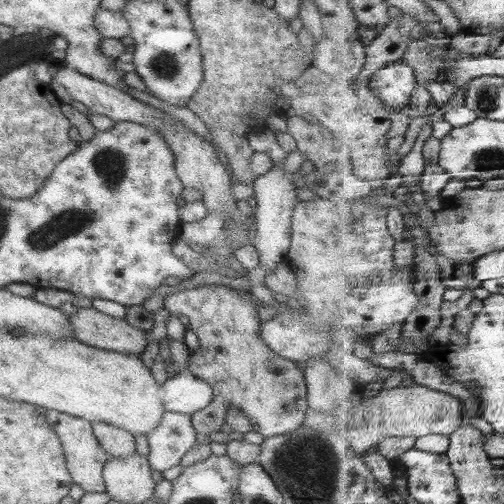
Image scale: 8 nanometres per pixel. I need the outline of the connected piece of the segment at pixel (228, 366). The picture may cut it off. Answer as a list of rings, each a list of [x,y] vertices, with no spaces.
[[[211,284],[190,289],[182,286],[177,293],[169,294],[164,300],[163,308],[167,309],[169,314],[173,316],[183,314],[188,318],[188,327],[199,342],[199,347],[194,353],[187,353],[184,368],[187,368],[187,371],[193,373],[197,378],[207,382],[212,388],[211,402],[205,408],[190,415],[192,427],[198,434],[209,436],[211,432],[219,431],[230,407],[241,410],[251,422],[251,431],[259,432],[264,438],[293,432],[303,424],[305,409],[307,409],[303,370],[298,368],[293,360],[272,354],[258,338],[261,321],[257,316],[257,308],[255,308],[253,299],[257,298],[251,292],[247,292],[247,296],[239,294],[239,290],[233,288],[233,284],[230,286]]]

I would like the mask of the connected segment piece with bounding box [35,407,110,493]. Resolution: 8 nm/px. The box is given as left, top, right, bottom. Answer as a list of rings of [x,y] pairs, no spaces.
[[[35,407],[41,417],[49,423],[49,427],[55,431],[55,435],[61,441],[63,447],[63,457],[65,457],[65,467],[71,475],[72,482],[84,492],[103,492],[105,484],[102,480],[102,468],[110,456],[101,448],[95,435],[91,432],[90,422],[68,414],[63,414],[47,408]]]

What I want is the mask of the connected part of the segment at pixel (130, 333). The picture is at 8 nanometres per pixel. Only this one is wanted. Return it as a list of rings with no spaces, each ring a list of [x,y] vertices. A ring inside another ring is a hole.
[[[93,307],[79,308],[69,313],[68,318],[74,340],[93,348],[139,357],[148,344],[142,330]]]

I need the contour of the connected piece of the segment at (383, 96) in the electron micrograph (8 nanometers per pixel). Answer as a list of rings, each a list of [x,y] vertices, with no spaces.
[[[397,61],[371,75],[371,90],[390,109],[400,110],[409,105],[417,86],[417,76],[411,66]]]

